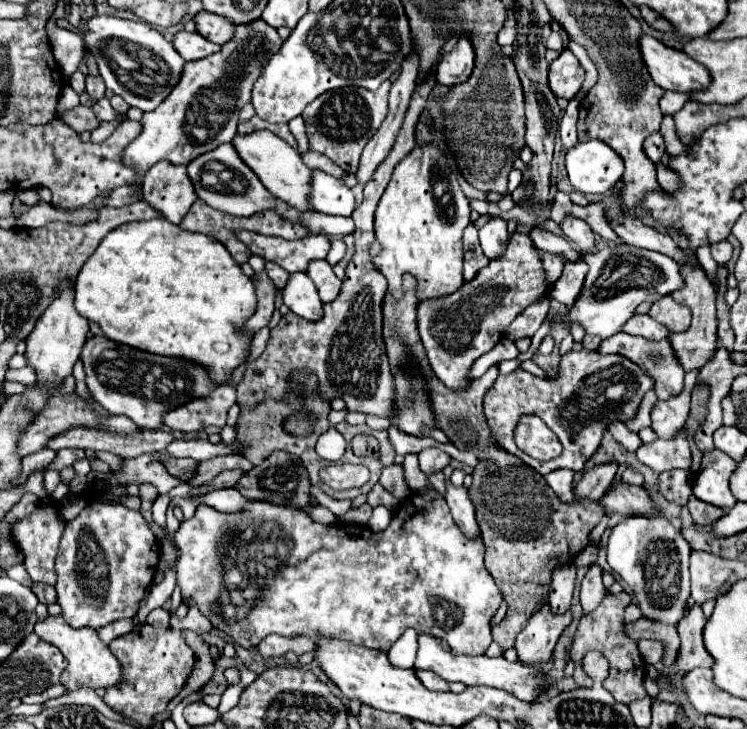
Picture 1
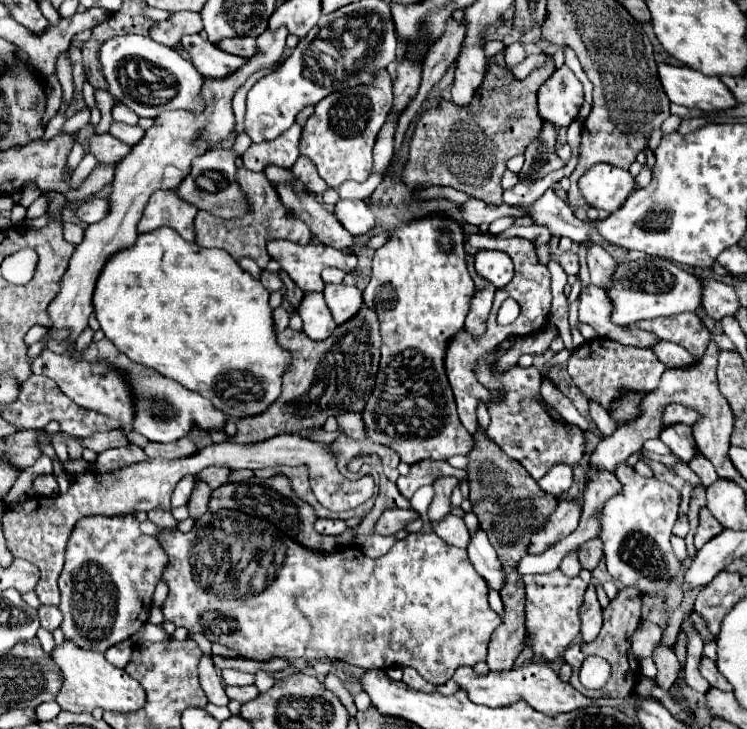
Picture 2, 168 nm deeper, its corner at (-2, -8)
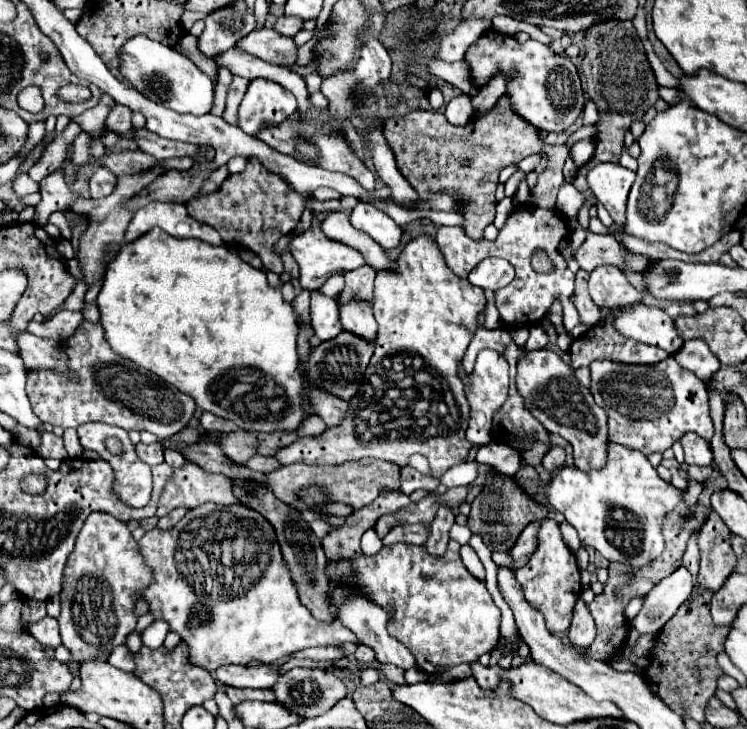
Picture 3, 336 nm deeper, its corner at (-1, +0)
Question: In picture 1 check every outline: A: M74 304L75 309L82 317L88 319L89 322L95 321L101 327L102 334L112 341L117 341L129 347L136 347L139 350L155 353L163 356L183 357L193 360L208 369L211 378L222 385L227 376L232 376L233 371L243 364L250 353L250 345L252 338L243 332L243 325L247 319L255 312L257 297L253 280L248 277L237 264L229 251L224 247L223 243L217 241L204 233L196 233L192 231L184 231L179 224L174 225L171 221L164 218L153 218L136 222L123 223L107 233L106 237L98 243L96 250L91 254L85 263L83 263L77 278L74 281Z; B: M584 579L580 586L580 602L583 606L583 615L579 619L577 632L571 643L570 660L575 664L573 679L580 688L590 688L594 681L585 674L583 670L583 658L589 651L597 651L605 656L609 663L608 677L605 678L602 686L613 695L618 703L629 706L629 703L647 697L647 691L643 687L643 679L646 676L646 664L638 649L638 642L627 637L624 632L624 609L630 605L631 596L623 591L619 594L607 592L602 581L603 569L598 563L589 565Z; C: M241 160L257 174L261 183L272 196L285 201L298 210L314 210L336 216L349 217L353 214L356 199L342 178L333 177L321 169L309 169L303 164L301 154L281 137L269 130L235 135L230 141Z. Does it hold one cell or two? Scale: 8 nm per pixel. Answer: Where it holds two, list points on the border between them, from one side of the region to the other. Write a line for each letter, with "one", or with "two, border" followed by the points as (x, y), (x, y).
A: one
B: two, border (608, 592), (595, 608), (584, 613)
C: two, border (312, 170), (310, 172), (309, 191), (307, 193), (307, 202), (312, 209)

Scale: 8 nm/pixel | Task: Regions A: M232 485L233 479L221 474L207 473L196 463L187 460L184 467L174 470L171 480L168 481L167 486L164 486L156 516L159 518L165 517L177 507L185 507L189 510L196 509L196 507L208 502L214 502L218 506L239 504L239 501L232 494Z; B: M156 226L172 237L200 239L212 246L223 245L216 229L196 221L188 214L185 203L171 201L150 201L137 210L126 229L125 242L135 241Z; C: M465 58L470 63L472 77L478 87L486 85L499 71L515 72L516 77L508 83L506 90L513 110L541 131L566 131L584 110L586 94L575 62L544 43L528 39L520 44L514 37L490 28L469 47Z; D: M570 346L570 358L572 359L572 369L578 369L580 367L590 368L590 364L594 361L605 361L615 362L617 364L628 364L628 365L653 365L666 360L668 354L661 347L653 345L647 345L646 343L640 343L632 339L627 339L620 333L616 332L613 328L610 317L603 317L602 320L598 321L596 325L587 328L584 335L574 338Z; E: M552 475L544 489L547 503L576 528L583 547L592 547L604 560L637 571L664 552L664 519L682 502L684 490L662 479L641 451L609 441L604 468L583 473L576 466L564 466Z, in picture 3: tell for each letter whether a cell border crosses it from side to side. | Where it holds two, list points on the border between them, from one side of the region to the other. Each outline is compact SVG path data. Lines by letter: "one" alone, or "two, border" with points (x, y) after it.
A: one
B: one
C: one
D: one
E: one

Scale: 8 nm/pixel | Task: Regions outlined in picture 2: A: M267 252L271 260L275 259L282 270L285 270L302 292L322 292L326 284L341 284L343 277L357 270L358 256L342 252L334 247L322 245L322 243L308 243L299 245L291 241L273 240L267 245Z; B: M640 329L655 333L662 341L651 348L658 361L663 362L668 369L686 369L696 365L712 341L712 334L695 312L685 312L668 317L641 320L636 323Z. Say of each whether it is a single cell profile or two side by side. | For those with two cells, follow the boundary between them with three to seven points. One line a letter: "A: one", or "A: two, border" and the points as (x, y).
A: two, border (346, 273), (341, 268), (326, 267), (321, 272), (321, 277), (326, 283)
B: two, border (662, 341), (675, 342), (699, 358)

